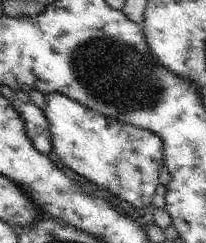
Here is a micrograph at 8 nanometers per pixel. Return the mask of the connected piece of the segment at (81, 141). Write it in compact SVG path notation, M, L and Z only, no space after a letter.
M61 94L46 96L42 111L51 126L53 154L65 166L135 208L145 208L152 203L160 183L160 171L165 165L163 142L157 134L107 118Z

